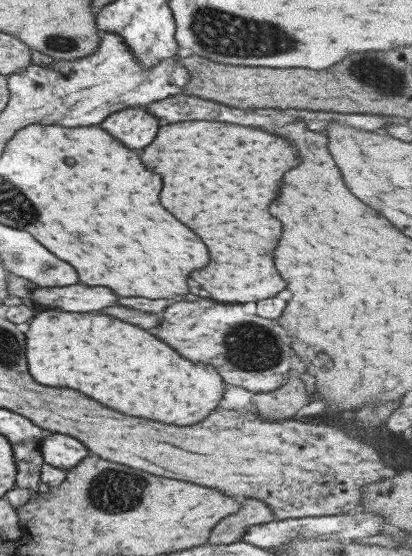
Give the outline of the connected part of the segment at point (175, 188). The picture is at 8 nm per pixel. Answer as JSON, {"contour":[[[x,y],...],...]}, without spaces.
{"contour":[[[181,121],[181,123],[171,123],[171,125],[165,125],[165,127],[159,127],[157,131],[157,137],[153,139],[153,143],[149,143],[149,147],[145,147],[141,151],[141,163],[145,169],[149,171],[157,171],[157,175],[161,177],[163,181],[163,189],[161,189],[161,195],[159,195],[159,203],[175,217],[179,219],[181,223],[185,223],[191,231],[195,231],[195,235],[205,243],[207,251],[209,251],[209,265],[203,267],[201,271],[193,271],[189,277],[193,281],[199,283],[201,289],[205,289],[209,293],[211,300],[221,302],[224,304],[242,304],[254,303],[259,299],[267,299],[267,297],[273,297],[277,295],[279,291],[285,289],[285,281],[277,275],[275,267],[273,267],[273,249],[279,241],[279,235],[281,235],[281,225],[277,219],[273,219],[267,211],[269,203],[277,197],[277,191],[279,191],[279,185],[281,185],[281,177],[285,171],[297,167],[299,159],[297,159],[297,151],[295,147],[281,139],[281,137],[275,137],[275,135],[269,135],[265,131],[259,131],[259,129],[251,129],[251,127],[241,127],[241,125],[231,125],[231,123],[213,123],[213,121]]]}

